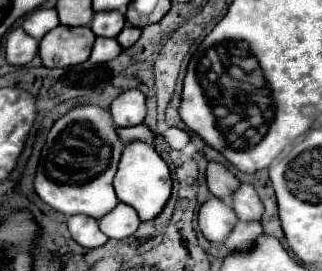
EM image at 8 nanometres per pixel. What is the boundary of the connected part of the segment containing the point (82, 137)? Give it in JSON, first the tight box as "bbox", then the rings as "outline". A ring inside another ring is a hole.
{"bbox":[33,106,123,220],"outline":[[[79,106],[61,116],[49,130],[41,150],[33,182],[37,196],[65,216],[85,214],[99,220],[109,214],[119,204],[113,190],[113,176],[123,152],[115,128],[107,110],[99,106]]]}

